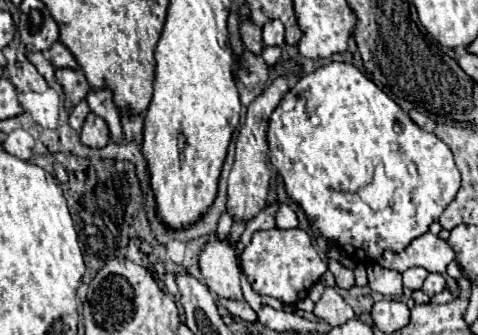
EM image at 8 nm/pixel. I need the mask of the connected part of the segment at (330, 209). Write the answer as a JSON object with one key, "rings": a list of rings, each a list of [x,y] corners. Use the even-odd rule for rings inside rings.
{"rings":[[[332,62],[302,76],[296,86],[284,94],[282,102],[270,116],[268,146],[270,162],[284,178],[288,196],[302,206],[320,234],[344,250],[344,256],[356,264],[366,262],[366,258],[382,256],[388,248],[394,252],[404,250],[414,238],[428,232],[428,226],[440,218],[460,188],[460,172],[450,148],[434,134],[418,128],[410,116],[372,80],[352,64],[344,62]],[[284,100],[294,100],[294,106],[290,108]],[[378,164],[384,164],[386,174],[400,182],[384,210],[370,208],[360,196],[360,190],[372,182],[374,168]]]}

